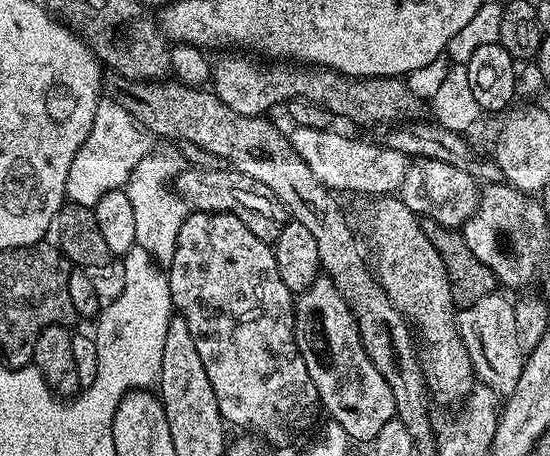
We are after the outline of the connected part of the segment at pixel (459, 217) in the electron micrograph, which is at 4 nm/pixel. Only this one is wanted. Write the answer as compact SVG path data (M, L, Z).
M428 157L417 158L409 165L406 180L400 189L400 199L404 206L408 206L408 210L412 210L420 218L436 222L439 228L455 230L461 229L466 220L477 212L479 195L478 180L455 166Z

